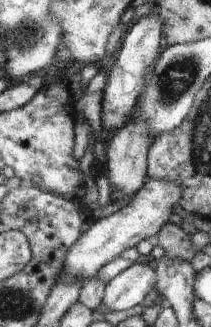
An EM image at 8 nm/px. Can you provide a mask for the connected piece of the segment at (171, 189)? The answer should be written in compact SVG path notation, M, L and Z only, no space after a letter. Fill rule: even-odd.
M150 178L125 208L106 219L96 220L84 233L79 243L68 252L67 265L62 276L65 280L84 278L86 281L95 278L105 264L122 256L129 248L136 248L147 238L157 237L169 223L174 207L182 203L183 191L180 185L168 179Z

